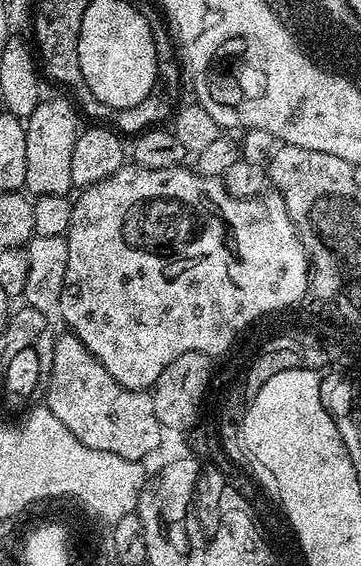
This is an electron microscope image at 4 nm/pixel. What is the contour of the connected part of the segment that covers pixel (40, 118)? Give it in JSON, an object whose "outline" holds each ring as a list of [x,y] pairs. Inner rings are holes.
{"outline":[[[69,97],[49,98],[39,102],[36,112],[32,112],[32,116],[25,119],[28,140],[28,176],[25,189],[34,196],[69,195],[75,189],[72,180],[72,148],[76,148],[80,133],[80,110]]]}

